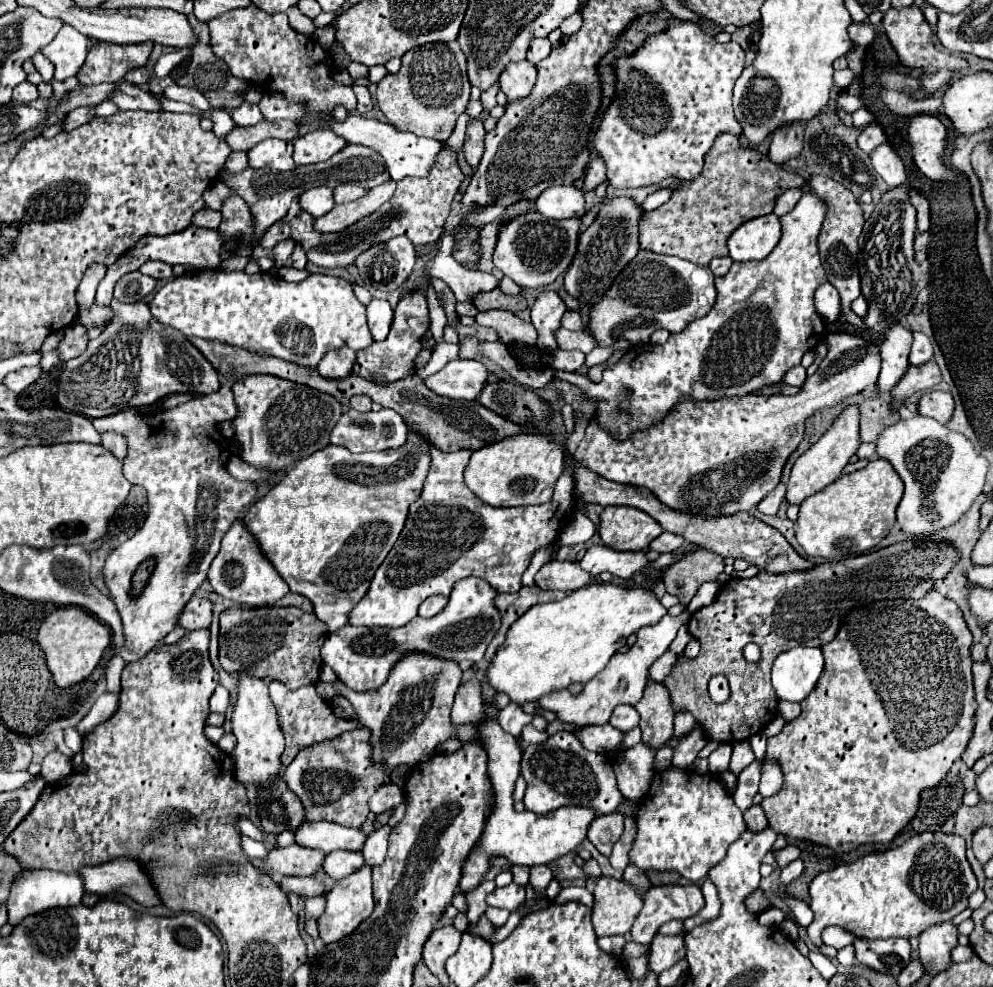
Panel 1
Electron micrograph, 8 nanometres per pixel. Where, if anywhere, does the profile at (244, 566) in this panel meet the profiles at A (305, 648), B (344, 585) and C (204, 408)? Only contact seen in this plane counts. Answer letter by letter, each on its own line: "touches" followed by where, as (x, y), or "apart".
A: touches (255, 607)
B: touches (264, 555)
C: touches (219, 546)

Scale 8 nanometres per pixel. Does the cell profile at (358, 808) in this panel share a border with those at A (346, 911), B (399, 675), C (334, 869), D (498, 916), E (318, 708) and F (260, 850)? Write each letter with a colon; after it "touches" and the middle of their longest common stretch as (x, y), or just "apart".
A: apart
B: touches (372, 747)
C: apart
D: apart
E: touches (319, 742)
F: apart

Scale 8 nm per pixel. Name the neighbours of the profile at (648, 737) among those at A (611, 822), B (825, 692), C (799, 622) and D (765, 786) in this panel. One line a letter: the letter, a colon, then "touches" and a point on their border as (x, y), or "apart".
A: apart
B: apart
C: touches (670, 697)
D: apart

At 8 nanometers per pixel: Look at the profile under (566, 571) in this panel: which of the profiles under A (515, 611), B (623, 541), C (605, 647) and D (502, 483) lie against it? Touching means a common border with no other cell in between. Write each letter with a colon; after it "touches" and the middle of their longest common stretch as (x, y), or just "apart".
A: touches (550, 589)
B: apart
C: touches (582, 586)
D: apart

